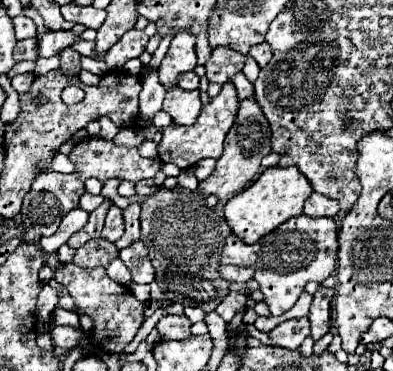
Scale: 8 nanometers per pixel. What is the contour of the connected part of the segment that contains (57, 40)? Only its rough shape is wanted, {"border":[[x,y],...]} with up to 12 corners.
{"border":[[72,31],[38,35],[38,55],[52,57],[80,41]]}

